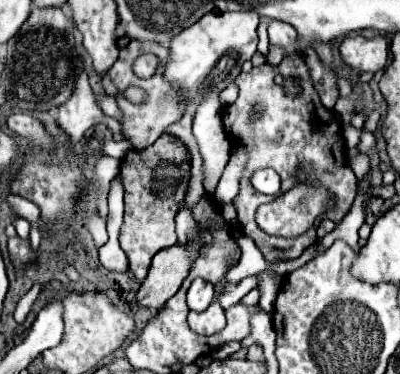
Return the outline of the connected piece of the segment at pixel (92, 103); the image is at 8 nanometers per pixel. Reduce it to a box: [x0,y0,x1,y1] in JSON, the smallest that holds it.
[58,73,104,143]

